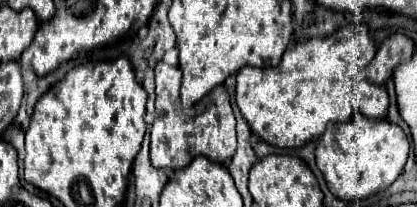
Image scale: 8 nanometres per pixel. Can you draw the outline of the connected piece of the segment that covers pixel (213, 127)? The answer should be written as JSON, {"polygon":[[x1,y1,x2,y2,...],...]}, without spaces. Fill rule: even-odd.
{"polygon":[[166,63,156,65,156,121,150,133,150,161,158,169,182,169,194,157,204,155,210,161,224,163,236,151,236,119,226,89,214,87,192,109,180,107,180,69]]}

